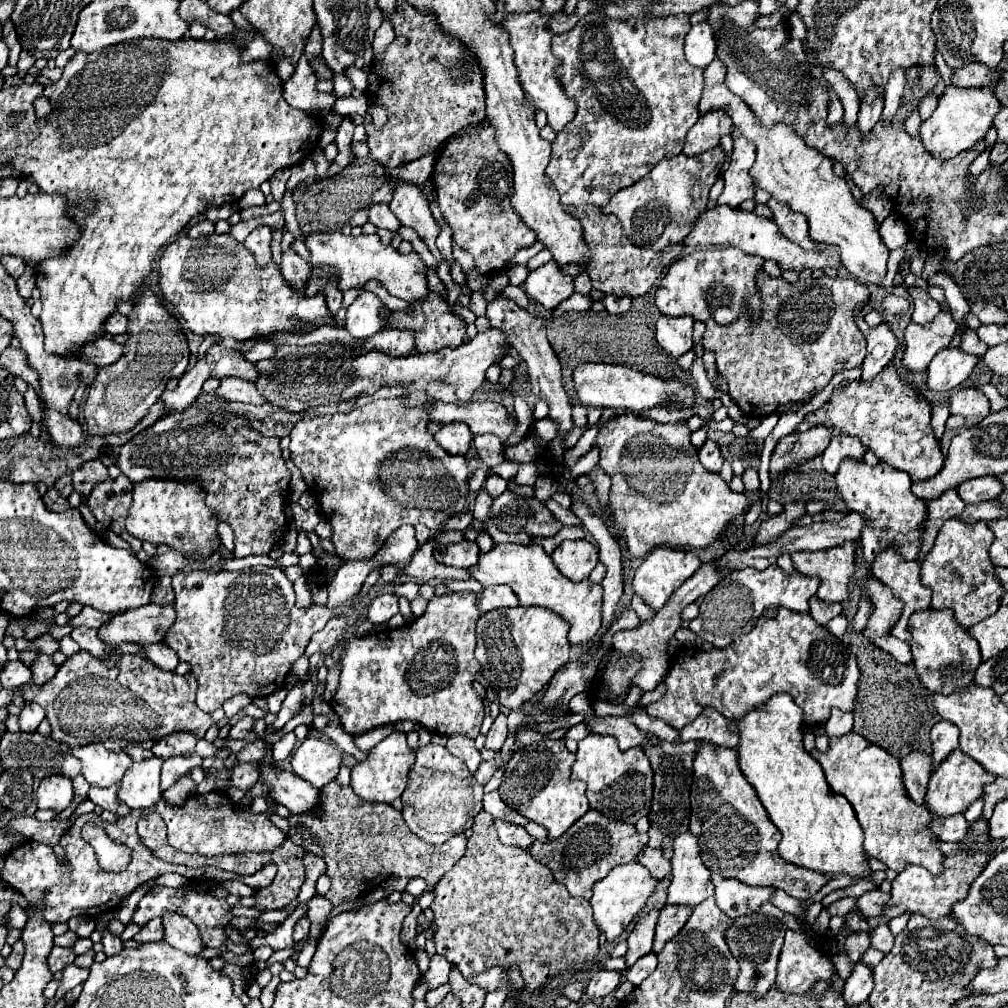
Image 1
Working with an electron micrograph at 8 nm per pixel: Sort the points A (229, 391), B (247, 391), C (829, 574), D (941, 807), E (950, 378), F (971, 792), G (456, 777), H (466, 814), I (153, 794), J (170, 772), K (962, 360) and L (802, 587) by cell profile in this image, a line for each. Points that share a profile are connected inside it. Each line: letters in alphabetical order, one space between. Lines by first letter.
A B
C
D F
E K
G H
I
J
L

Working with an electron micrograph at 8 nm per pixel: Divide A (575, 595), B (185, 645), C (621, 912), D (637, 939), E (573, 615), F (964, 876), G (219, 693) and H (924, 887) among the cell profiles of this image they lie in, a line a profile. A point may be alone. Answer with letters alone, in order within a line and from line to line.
A E
B G
C
D
F H

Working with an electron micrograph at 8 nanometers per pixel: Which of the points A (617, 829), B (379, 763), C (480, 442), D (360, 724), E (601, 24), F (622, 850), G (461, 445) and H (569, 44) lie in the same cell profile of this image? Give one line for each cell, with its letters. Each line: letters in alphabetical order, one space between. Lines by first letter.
A F
B
C
D
E H
G

